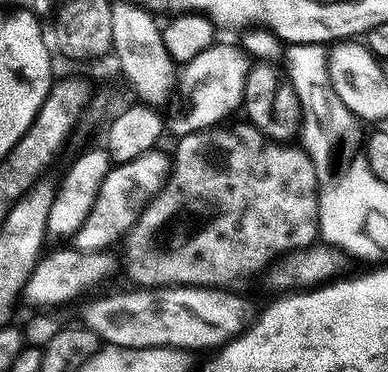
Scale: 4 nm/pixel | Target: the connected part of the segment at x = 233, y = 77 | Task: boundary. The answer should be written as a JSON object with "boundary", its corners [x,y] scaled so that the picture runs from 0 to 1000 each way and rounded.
{"boundary":[[[552,118],[531,137],[521,137],[521,148],[482,167],[485,285],[446,325],[438,325],[438,358],[446,358],[446,371],[461,374],[492,358],[508,358],[515,347],[564,339],[590,323],[585,315],[606,293],[611,301],[626,285],[644,156],[626,132],[606,118],[598,121]]]}

